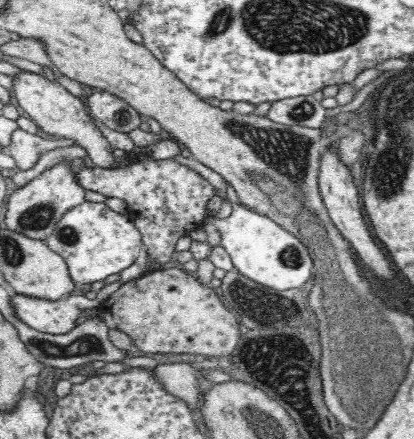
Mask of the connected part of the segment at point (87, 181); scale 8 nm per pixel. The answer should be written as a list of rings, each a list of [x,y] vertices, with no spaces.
[[[145,156],[143,160],[136,160],[133,164],[117,170],[83,168],[79,172],[74,172],[74,180],[84,192],[87,190],[99,192],[107,198],[119,198],[127,203],[127,212],[135,214],[134,225],[142,234],[143,250],[149,255],[149,261],[160,262],[160,267],[173,258],[177,240],[199,228],[209,214],[207,204],[216,193],[214,186],[195,170],[187,168],[173,159],[153,161],[151,156]]]

